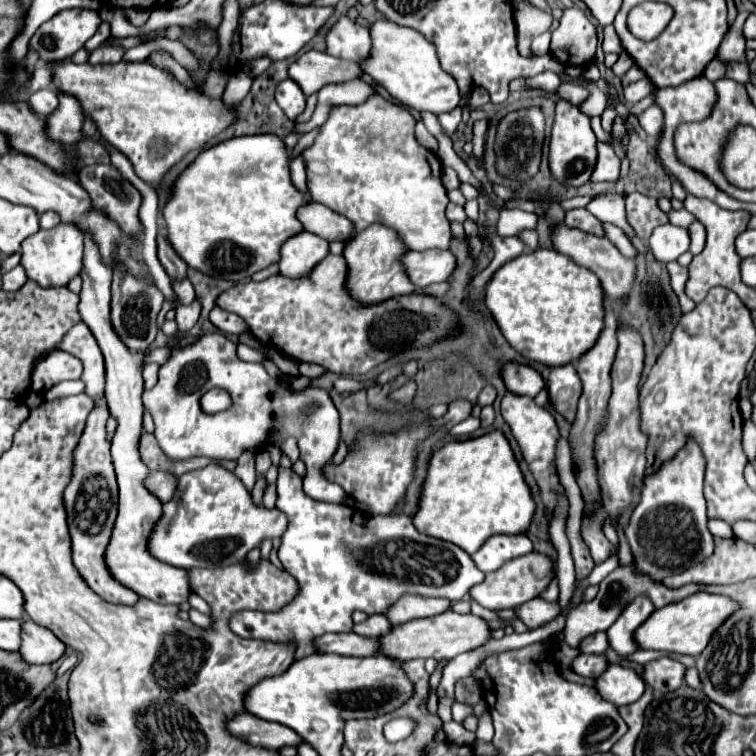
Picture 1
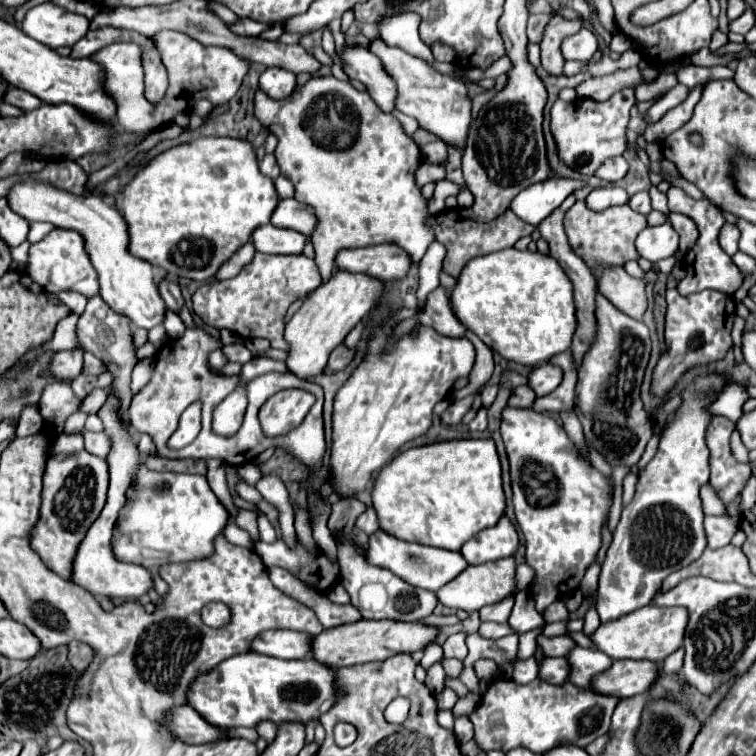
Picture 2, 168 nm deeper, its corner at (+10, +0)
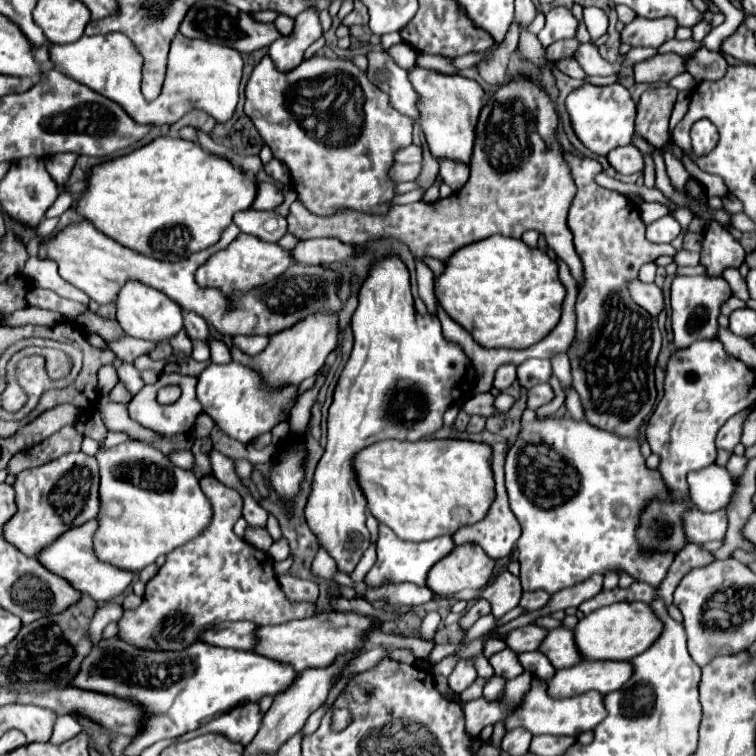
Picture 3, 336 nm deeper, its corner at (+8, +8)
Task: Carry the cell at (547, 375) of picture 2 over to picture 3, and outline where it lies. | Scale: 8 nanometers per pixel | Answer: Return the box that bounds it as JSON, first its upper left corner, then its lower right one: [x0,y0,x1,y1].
[518,360,552,388]

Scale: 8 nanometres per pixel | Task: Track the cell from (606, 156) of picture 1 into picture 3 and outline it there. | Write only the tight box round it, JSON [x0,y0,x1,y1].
[608,144,644,174]

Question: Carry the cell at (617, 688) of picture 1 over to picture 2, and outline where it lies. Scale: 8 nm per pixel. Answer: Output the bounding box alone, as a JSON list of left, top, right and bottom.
[566,646,612,688]

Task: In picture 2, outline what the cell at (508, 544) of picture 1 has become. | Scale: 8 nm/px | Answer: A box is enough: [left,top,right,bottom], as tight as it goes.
[460,516,520,564]

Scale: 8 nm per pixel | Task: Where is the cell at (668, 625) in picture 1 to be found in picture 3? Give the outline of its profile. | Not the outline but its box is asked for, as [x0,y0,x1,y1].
[574,602,664,660]

